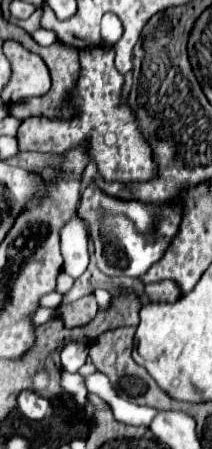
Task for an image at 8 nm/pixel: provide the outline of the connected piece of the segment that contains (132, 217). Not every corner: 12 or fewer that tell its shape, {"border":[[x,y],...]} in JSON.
{"border":[[90,184],[76,214],[98,268],[142,276],[168,250],[182,200],[140,202]]}

